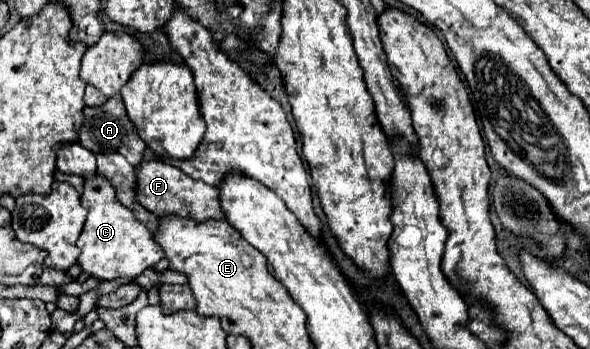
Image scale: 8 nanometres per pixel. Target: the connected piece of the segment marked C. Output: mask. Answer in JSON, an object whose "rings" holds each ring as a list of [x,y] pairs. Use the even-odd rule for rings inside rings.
{"rings":[[[103,176],[85,178],[85,190],[81,194],[81,204],[87,208],[87,220],[83,232],[77,240],[81,256],[77,260],[79,268],[97,280],[131,278],[135,280],[145,268],[155,266],[163,258],[163,248],[153,240],[153,234],[145,224],[141,224],[117,198],[115,190]]]}

